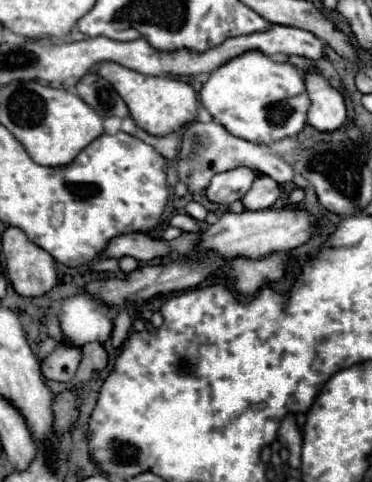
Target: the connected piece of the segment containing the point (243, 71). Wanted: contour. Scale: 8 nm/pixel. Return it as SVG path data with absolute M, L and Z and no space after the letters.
M245 52L219 66L203 84L199 98L213 120L237 138L255 144L271 144L297 136L305 126L305 114L311 104L305 92L303 72L289 62L273 62L261 52Z

